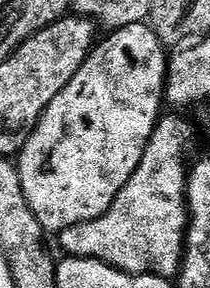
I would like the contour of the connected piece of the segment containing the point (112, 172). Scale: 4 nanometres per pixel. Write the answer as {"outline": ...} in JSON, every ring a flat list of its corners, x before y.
{"outline":[[148,23,122,25,109,33,112,34,104,42,101,40,93,48,92,52,88,54,88,57,82,63,82,67,74,75,74,79,70,79,70,83,66,83,66,87,62,87,62,91,58,91,58,95,54,95,54,99,45,107,44,114,40,116,40,120,36,122,34,128,27,134,27,136,29,135,28,142,25,143,24,150,20,153,18,168,20,170,20,178,22,179,22,191,26,195,30,207,37,215,48,213,46,225,49,230,59,231,66,227,81,225,90,219,98,219,105,213,114,203,118,191,122,191,122,187,126,187,130,175,134,175,138,163,142,163,142,155,146,151,148,141,152,138,152,133,156,130,156,126,162,117,160,105,162,106,164,98,164,75,166,70,168,70,165,46,160,44,159,39,156,38,156,32,152,29,151,24]]}

